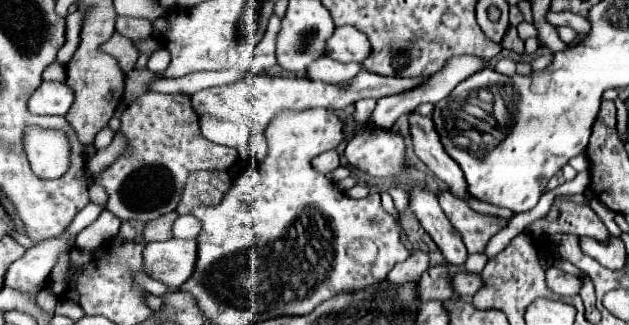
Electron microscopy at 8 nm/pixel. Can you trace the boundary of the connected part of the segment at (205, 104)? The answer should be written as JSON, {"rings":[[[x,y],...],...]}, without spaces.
{"rings":[[[360,69],[360,73],[348,81],[346,87],[334,85],[334,83],[324,83],[324,81],[312,81],[312,79],[288,79],[288,77],[266,77],[266,75],[248,75],[236,83],[222,85],[222,87],[212,87],[198,91],[192,95],[192,107],[196,111],[208,111],[212,115],[218,115],[228,121],[244,123],[250,129],[250,147],[254,151],[256,159],[266,157],[266,139],[264,139],[264,129],[266,123],[282,109],[312,109],[312,107],[324,107],[324,109],[344,109],[348,105],[354,105],[356,101],[364,97],[374,97],[382,99],[388,95],[396,95],[402,91],[410,91],[414,87],[420,87],[424,79],[398,79],[398,77],[382,77],[376,73],[370,73],[368,69]]]}

